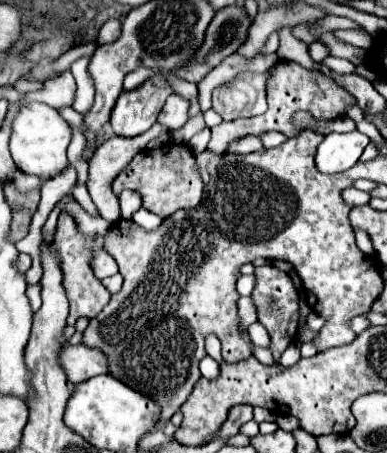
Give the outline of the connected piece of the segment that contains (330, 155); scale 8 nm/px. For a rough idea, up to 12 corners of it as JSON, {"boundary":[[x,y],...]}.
{"boundary":[[358,129],[328,133],[318,145],[322,173],[350,169],[370,139]]}

